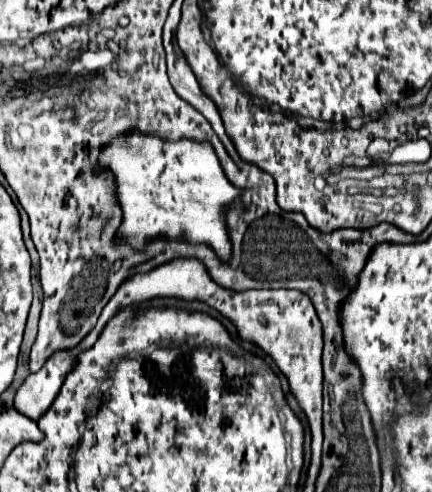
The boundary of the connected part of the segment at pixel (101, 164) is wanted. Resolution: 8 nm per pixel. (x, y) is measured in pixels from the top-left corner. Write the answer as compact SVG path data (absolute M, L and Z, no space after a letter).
M128 131L120 139L112 139L104 151L100 151L96 173L112 171L116 185L116 199L122 207L122 223L116 229L116 243L128 243L134 249L144 249L152 239L174 239L192 245L208 245L216 251L218 259L232 259L232 241L228 233L226 213L230 203L242 201L250 207L250 189L238 189L232 185L220 165L220 159L210 143L204 141L166 141L158 135L144 135L142 131Z

